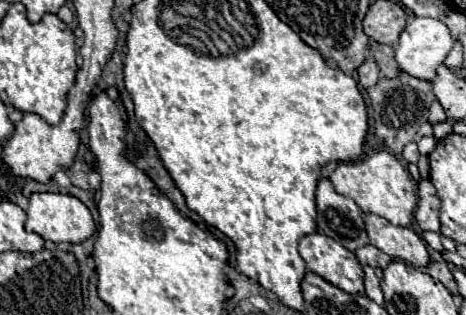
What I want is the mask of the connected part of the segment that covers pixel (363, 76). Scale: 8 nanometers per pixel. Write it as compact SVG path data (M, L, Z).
M365 60L359 68L357 68L357 74L359 74L359 82L363 88L371 88L377 84L379 80L379 68L375 64L375 60Z

